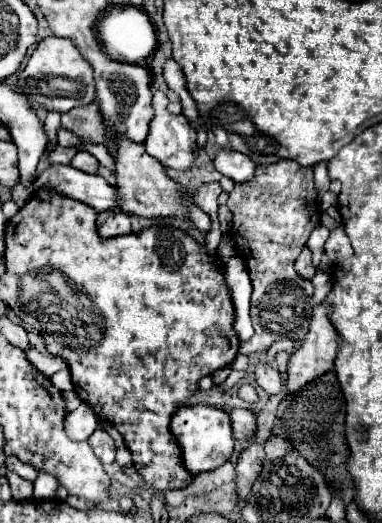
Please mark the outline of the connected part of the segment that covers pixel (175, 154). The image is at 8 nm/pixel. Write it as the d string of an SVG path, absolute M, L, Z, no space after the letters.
M157 90L153 94L155 118L151 120L149 136L145 140L147 154L157 158L163 166L187 172L195 166L197 132L183 114L167 112L167 96Z

